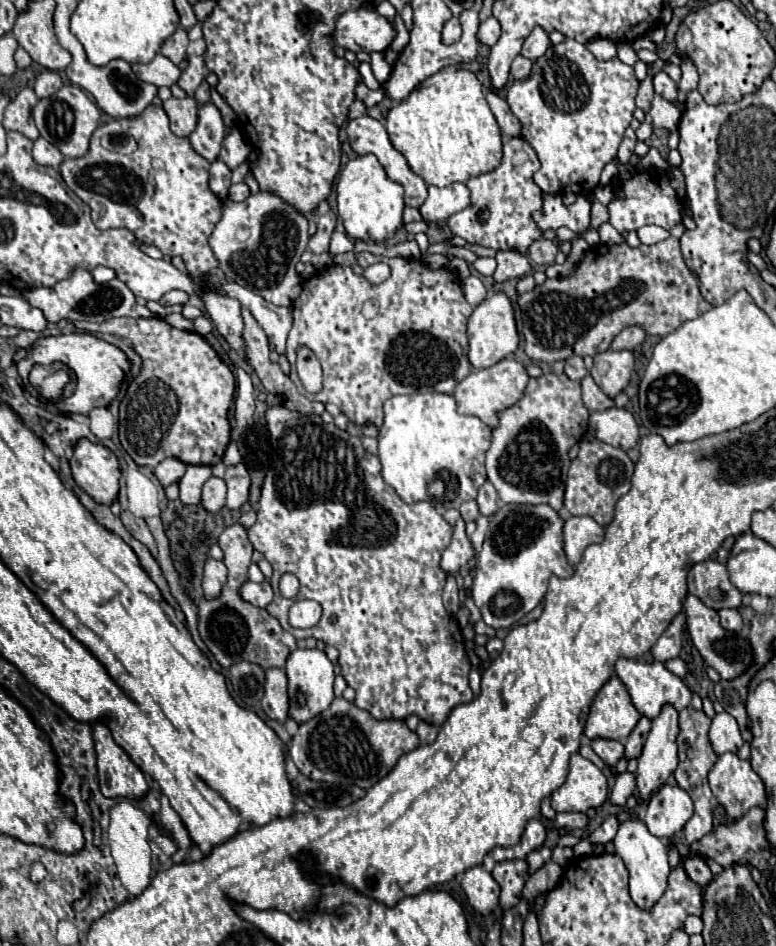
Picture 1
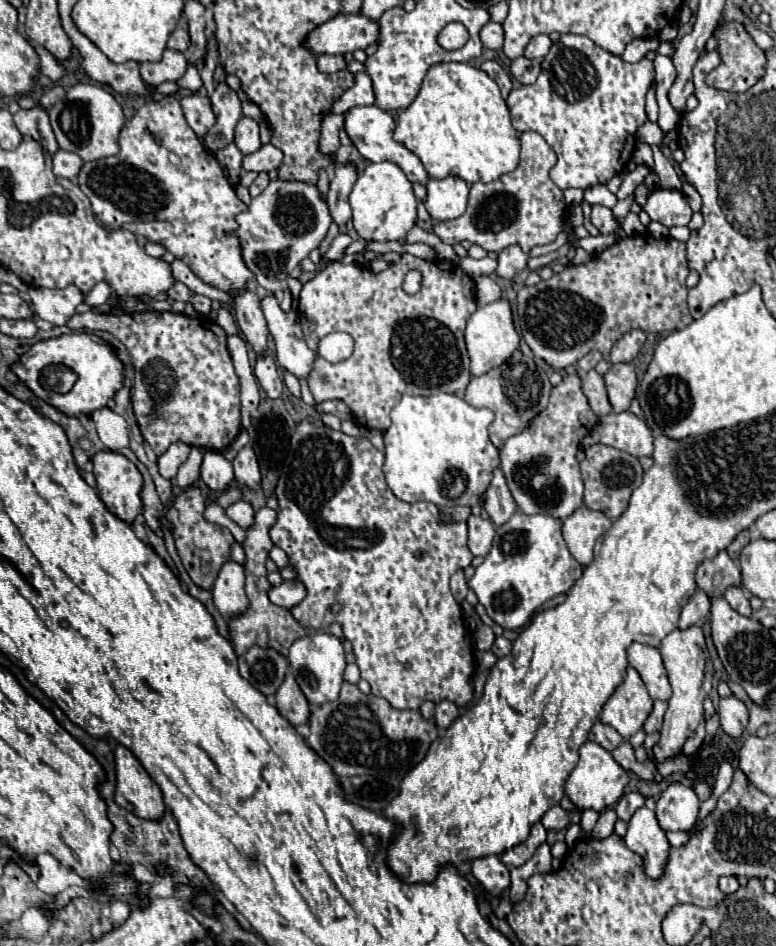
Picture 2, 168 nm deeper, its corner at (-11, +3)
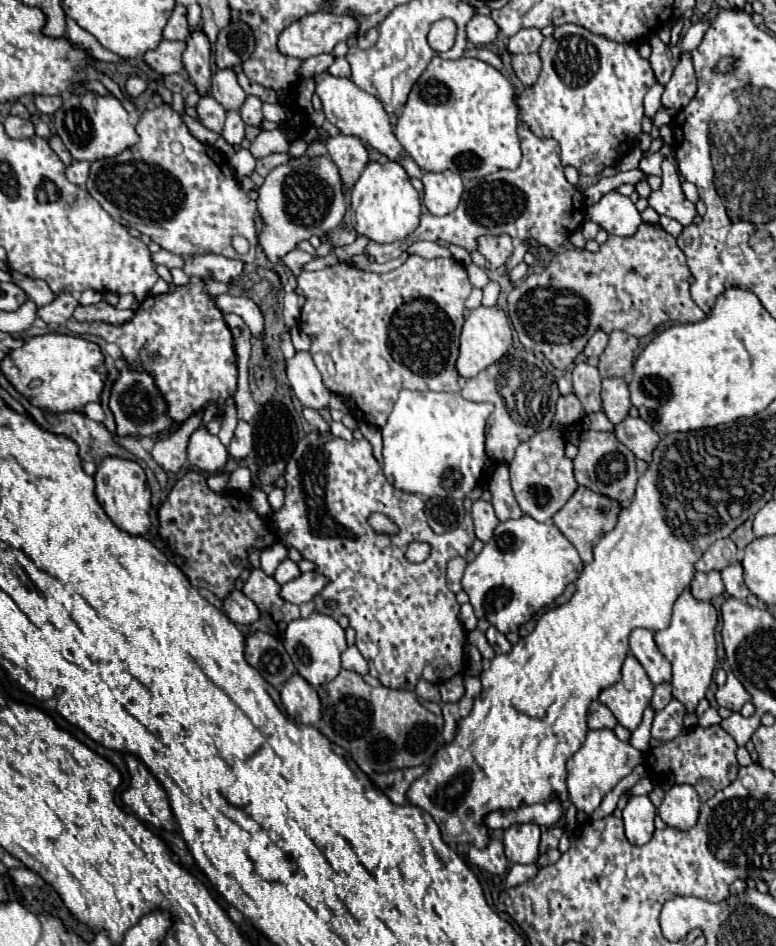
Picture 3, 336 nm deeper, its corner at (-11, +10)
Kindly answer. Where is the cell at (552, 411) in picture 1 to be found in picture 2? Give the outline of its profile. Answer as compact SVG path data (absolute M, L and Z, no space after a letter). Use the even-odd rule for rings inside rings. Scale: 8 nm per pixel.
M564 375L562 383L552 387L548 407L530 419L524 431L512 435L500 449L500 469L506 477L508 489L516 505L526 513L546 513L560 521L572 515L582 505L584 481L580 475L580 463L576 451L580 441L592 431L598 415L590 409L586 395L582 393L582 381L578 375Z

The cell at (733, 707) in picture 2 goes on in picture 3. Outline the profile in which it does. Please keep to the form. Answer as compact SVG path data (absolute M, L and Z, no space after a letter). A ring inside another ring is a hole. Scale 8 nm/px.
M728 672L728 680L724 686L718 688L716 692L716 702L718 706L730 708L732 712L740 712L740 708L750 700L750 694L746 692L746 688L740 684L740 680Z

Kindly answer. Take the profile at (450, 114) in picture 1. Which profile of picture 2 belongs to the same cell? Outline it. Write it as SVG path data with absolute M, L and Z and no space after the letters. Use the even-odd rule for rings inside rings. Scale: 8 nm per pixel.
M438 63L428 69L418 97L398 115L394 139L420 157L432 179L446 179L454 175L464 179L468 185L476 181L488 183L504 173L514 171L520 153L520 141L516 137L516 129L512 127L510 111L500 95L498 85L482 69L468 63Z

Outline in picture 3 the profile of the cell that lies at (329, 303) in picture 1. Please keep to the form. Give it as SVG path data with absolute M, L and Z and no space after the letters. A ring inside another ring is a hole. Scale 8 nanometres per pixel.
M412 254L400 268L386 274L364 272L344 262L316 272L302 270L296 288L296 294L304 298L298 328L312 340L310 356L322 374L324 386L344 398L356 420L382 428L402 388L460 392L460 376L454 366L458 358L458 336L464 324L464 300L470 292L468 272L454 258L426 260Z

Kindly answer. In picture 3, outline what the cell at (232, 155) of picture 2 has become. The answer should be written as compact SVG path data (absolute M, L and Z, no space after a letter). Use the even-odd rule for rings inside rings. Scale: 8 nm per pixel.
M236 110L228 112L228 118L226 118L226 126L224 126L224 132L222 136L230 142L230 144L240 144L244 140L244 120L240 118L240 114Z

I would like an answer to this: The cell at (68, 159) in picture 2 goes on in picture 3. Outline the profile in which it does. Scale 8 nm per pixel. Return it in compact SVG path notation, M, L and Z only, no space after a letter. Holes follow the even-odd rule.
M72 162L68 168L66 168L66 176L72 184L76 186L84 186L86 180L88 180L88 170L90 170L90 164L88 162Z

